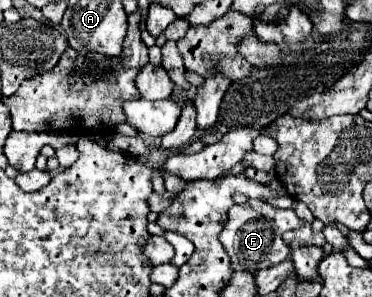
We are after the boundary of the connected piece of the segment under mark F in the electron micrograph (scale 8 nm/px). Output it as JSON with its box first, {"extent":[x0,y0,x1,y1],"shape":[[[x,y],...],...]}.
{"extent":[219,200,299,274],"shape":[[[249,200],[247,206],[233,206],[229,212],[229,222],[219,234],[219,242],[227,250],[231,258],[231,266],[235,272],[239,270],[251,270],[251,274],[257,274],[263,268],[275,266],[283,262],[291,248],[283,242],[281,234],[285,230],[293,230],[299,226],[299,218],[293,210],[279,210],[269,206],[263,200]]]}

